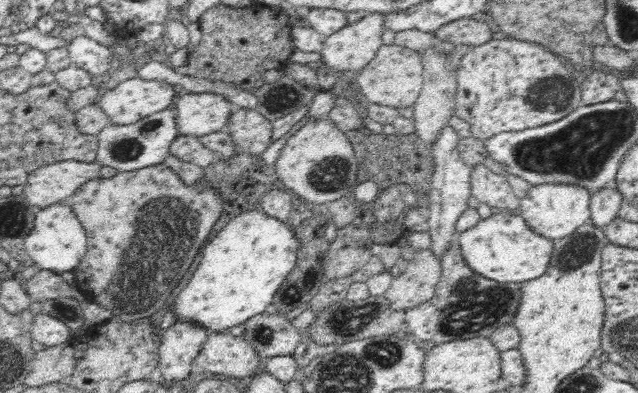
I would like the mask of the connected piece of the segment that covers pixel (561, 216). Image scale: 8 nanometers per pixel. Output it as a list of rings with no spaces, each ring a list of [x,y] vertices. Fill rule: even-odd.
[[[543,184],[531,187],[527,196],[519,200],[520,215],[534,233],[555,242],[568,237],[581,225],[590,223],[590,199],[590,193],[579,186]]]

